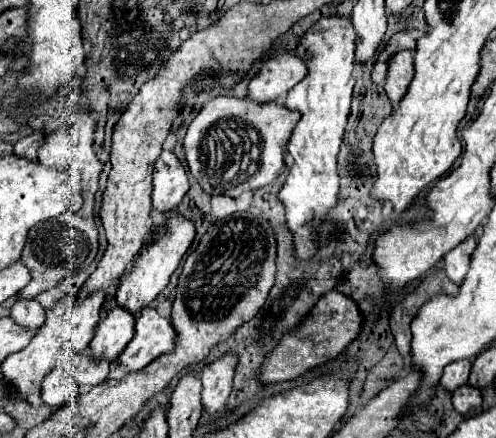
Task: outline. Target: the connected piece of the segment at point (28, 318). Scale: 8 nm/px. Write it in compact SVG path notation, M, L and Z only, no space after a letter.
M18 300L10 312L10 316L18 324L28 326L28 328L40 328L46 318L44 314L46 314L46 308L36 300Z

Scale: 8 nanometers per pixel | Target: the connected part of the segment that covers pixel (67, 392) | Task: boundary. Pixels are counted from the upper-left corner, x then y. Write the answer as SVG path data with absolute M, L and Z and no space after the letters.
M54 368L42 382L42 400L52 410L58 410L78 400L78 386L70 376Z

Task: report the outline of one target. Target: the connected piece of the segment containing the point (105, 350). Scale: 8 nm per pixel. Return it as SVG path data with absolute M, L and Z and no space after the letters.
M120 306L108 310L106 318L94 330L94 338L90 342L90 352L94 358L102 358L108 362L118 360L122 348L134 338L134 316Z

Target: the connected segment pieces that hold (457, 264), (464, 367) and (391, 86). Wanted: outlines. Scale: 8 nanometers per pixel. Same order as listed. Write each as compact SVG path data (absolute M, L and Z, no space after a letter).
M470 236L444 256L444 272L458 286L464 282L466 272L470 270L470 258L474 248L476 248L476 240L474 236Z
M458 360L458 362L448 364L448 366L444 368L442 378L440 378L440 386L442 386L446 392L454 392L458 386L462 386L462 384L468 382L470 366L472 366L472 360Z
M408 50L394 54L394 58L390 58L388 62L388 76L384 84L392 106L398 106L398 100L404 98L406 88L414 80L412 76L414 76L414 54Z

